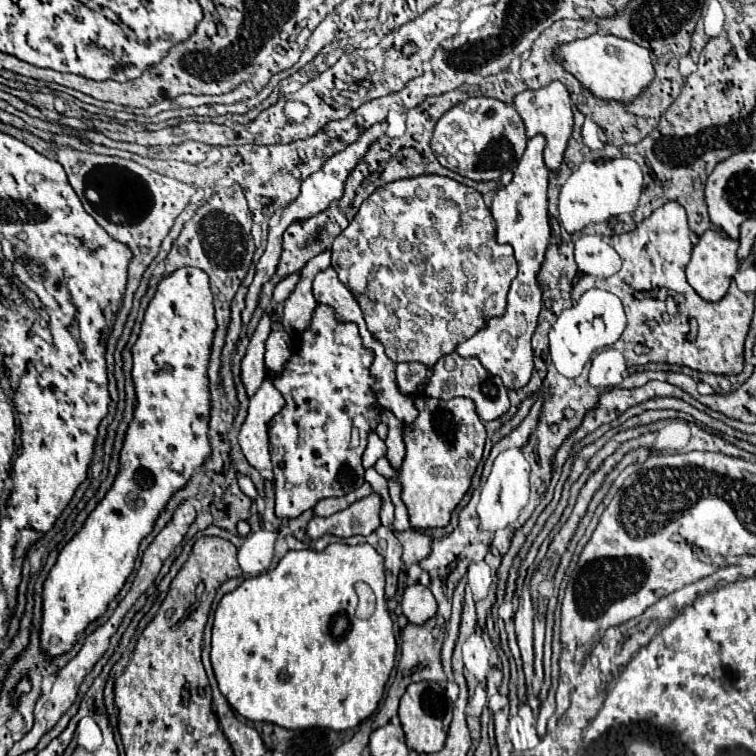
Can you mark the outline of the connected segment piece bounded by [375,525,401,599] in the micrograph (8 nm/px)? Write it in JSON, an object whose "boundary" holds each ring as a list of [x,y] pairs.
{"boundary":[[[383,525],[375,531],[375,535],[385,541],[385,549],[381,551],[381,555],[383,555],[383,559],[385,559],[385,579],[387,579],[385,595],[387,595],[387,599],[391,599],[391,597],[395,595],[397,575],[399,575],[399,571],[401,571],[401,543],[399,543],[399,539],[395,537],[393,529],[383,527]]]}

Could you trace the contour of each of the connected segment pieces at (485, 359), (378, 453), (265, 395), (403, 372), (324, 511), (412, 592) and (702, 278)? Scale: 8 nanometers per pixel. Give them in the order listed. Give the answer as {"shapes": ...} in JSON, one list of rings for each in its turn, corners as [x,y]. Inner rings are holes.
{"shapes":[[[[543,135],[531,137],[523,159],[513,171],[515,173],[513,181],[507,187],[499,187],[493,195],[491,213],[497,225],[497,241],[509,243],[515,249],[515,259],[519,265],[515,287],[511,287],[507,295],[505,315],[491,319],[487,323],[487,329],[481,329],[477,335],[473,335],[471,339],[467,339],[457,347],[457,353],[461,357],[477,357],[491,375],[501,377],[507,389],[525,387],[533,373],[531,335],[537,327],[537,317],[541,311],[541,287],[537,285],[537,271],[545,259],[545,251],[551,237],[547,217],[549,169],[543,161],[543,147],[545,147]]],[[[375,431],[369,433],[369,443],[367,443],[367,449],[365,449],[365,453],[363,453],[363,467],[365,467],[365,469],[373,467],[375,461],[377,461],[379,457],[383,457],[385,453],[387,453],[385,443],[377,437]]],[[[265,377],[257,393],[251,397],[247,419],[239,433],[239,445],[247,461],[263,471],[271,469],[269,457],[269,421],[283,409],[285,399],[273,385],[273,377]]],[[[399,363],[395,371],[395,381],[401,393],[407,397],[419,393],[419,385],[427,379],[427,367],[421,363]]],[[[363,483],[359,489],[355,489],[353,493],[347,493],[347,495],[343,495],[343,497],[331,497],[331,499],[321,499],[317,505],[315,505],[315,515],[319,515],[319,517],[329,517],[329,515],[333,515],[337,511],[346,509],[355,501],[359,501],[359,499],[363,499],[363,497],[367,497],[371,493],[371,485],[369,483]]],[[[415,583],[415,585],[409,585],[405,589],[403,601],[401,601],[401,609],[403,609],[403,615],[411,623],[423,625],[431,617],[435,617],[437,601],[435,601],[435,597],[433,597],[429,587],[425,587],[421,583]]],[[[711,229],[705,231],[699,237],[699,243],[693,247],[693,255],[687,265],[687,281],[705,301],[721,301],[725,297],[729,283],[739,269],[737,247],[739,247],[739,239],[731,239],[719,231],[711,231]]]]}

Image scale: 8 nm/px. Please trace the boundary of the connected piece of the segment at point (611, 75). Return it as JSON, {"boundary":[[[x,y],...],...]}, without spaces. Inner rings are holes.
{"boundary":[[[591,35],[577,39],[573,43],[561,45],[557,55],[563,59],[565,69],[573,73],[599,99],[615,99],[623,103],[633,101],[655,75],[649,51],[645,47],[613,35]]]}

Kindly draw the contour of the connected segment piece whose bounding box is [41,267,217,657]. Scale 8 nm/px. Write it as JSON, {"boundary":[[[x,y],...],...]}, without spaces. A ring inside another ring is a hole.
{"boundary":[[[181,267],[159,283],[159,289],[145,311],[145,321],[137,343],[133,345],[133,381],[137,391],[135,417],[127,429],[121,449],[121,473],[113,487],[97,509],[87,517],[81,531],[61,549],[55,567],[51,569],[43,585],[43,631],[41,647],[47,655],[57,657],[73,649],[73,643],[81,631],[95,619],[99,619],[107,605],[119,595],[129,573],[133,571],[139,543],[153,531],[159,513],[167,501],[187,485],[195,469],[199,469],[211,455],[207,437],[211,397],[207,365],[213,345],[213,333],[217,329],[213,297],[209,291],[209,277],[201,269]]]}

